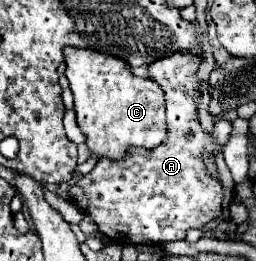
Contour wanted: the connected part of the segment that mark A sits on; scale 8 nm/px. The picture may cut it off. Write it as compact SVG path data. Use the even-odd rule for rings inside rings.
M175 53L169 57L163 57L147 67L149 77L159 83L159 87L165 93L167 103L167 139L153 149L133 149L129 151L129 157L123 161L111 161L111 159L99 159L91 173L87 173L81 181L73 183L69 187L69 199L85 213L89 215L99 231L109 237L113 243L119 245L157 245L167 241L185 239L187 229L199 229L203 223L213 221L221 215L223 209L223 183L207 173L207 165L203 161L203 153L209 153L215 157L217 149L223 149L233 133L233 123L229 119L217 119L211 133L205 133L199 123L199 103L203 99L201 93L201 81L197 79L199 65L203 63L201 55L195 53Z

